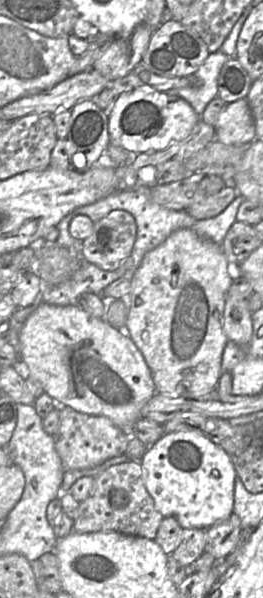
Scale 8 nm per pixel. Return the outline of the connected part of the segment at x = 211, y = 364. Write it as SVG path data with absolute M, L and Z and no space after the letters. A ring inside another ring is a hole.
M194 230L174 231L162 244L147 252L131 278L129 314L125 333L142 353L151 370L156 392L169 398L200 397L214 390L222 374L222 355L229 341L223 327L227 292L233 267L221 245L200 237Z

